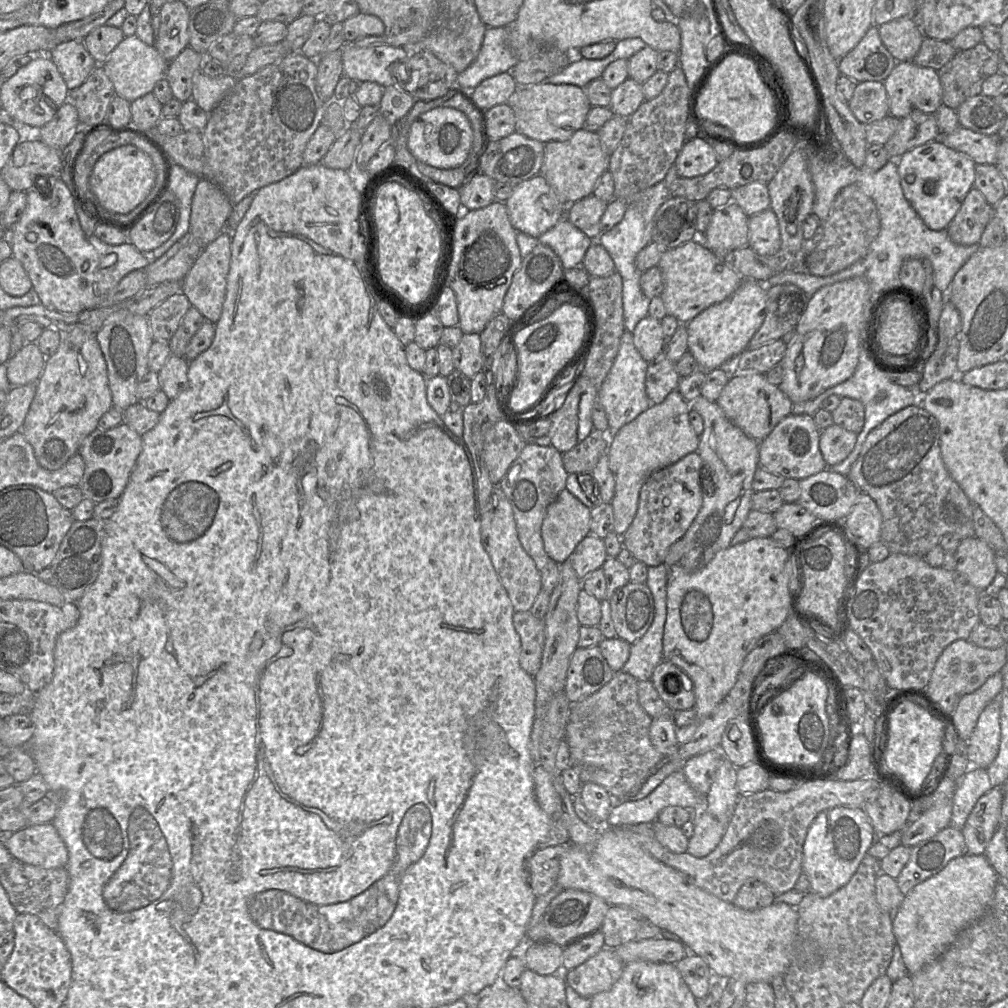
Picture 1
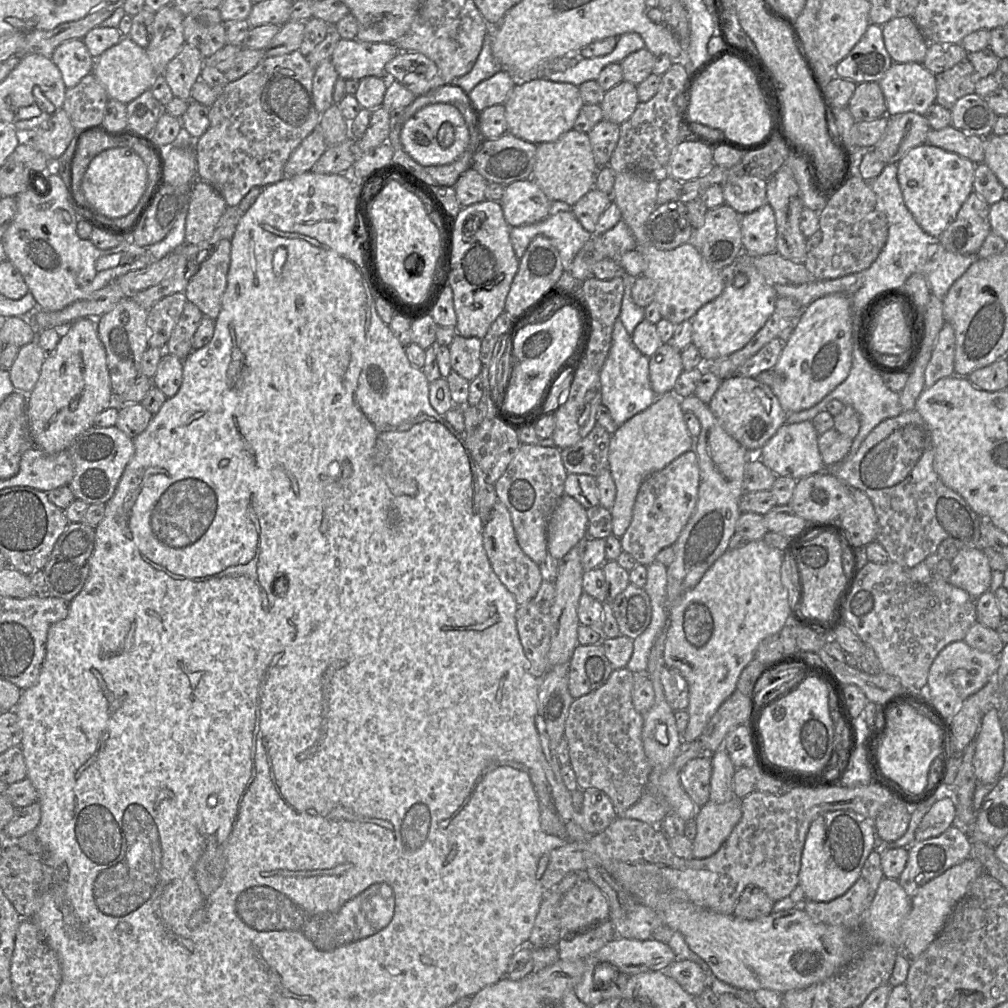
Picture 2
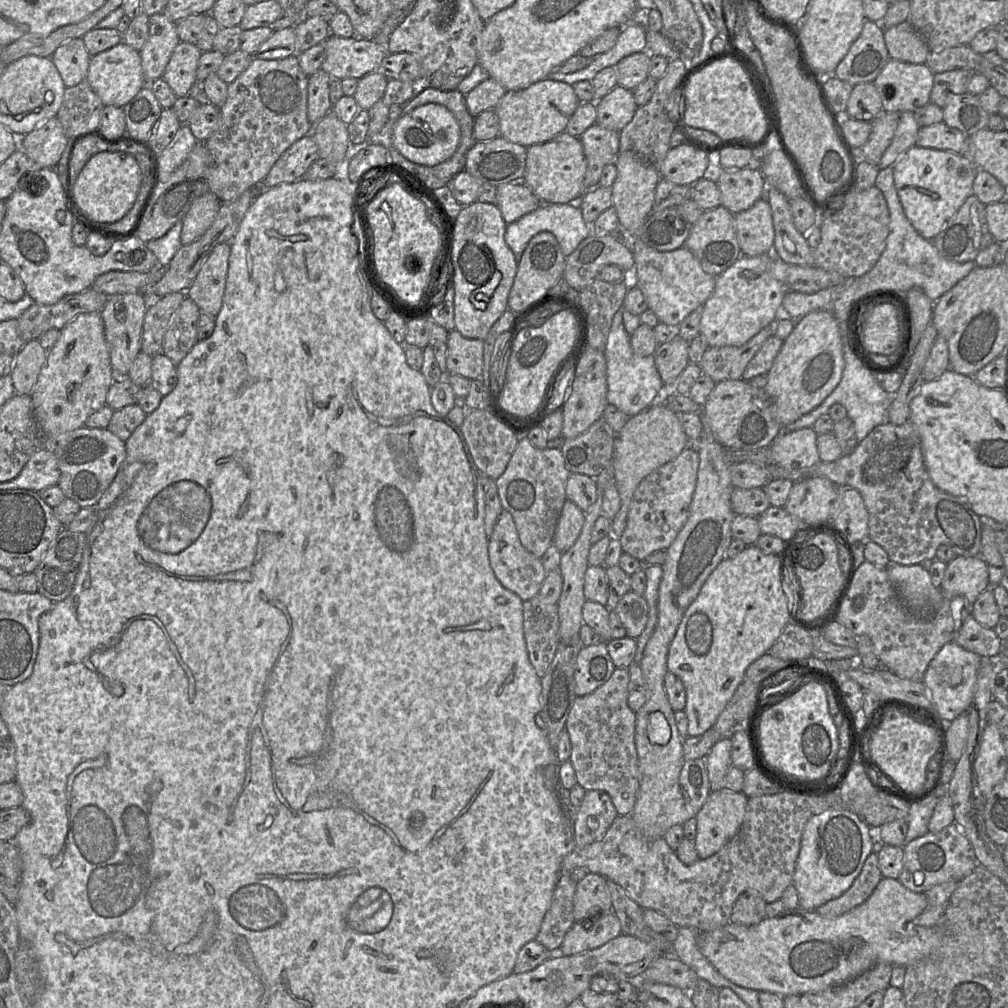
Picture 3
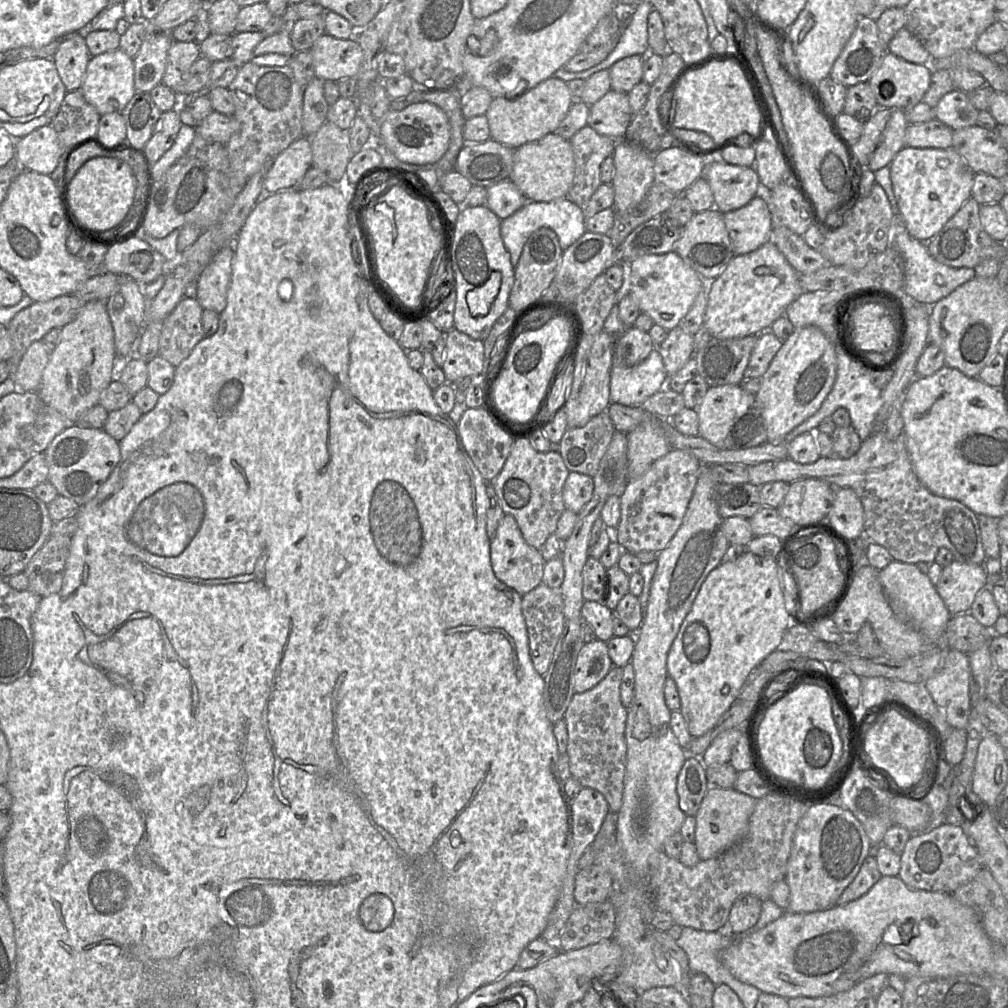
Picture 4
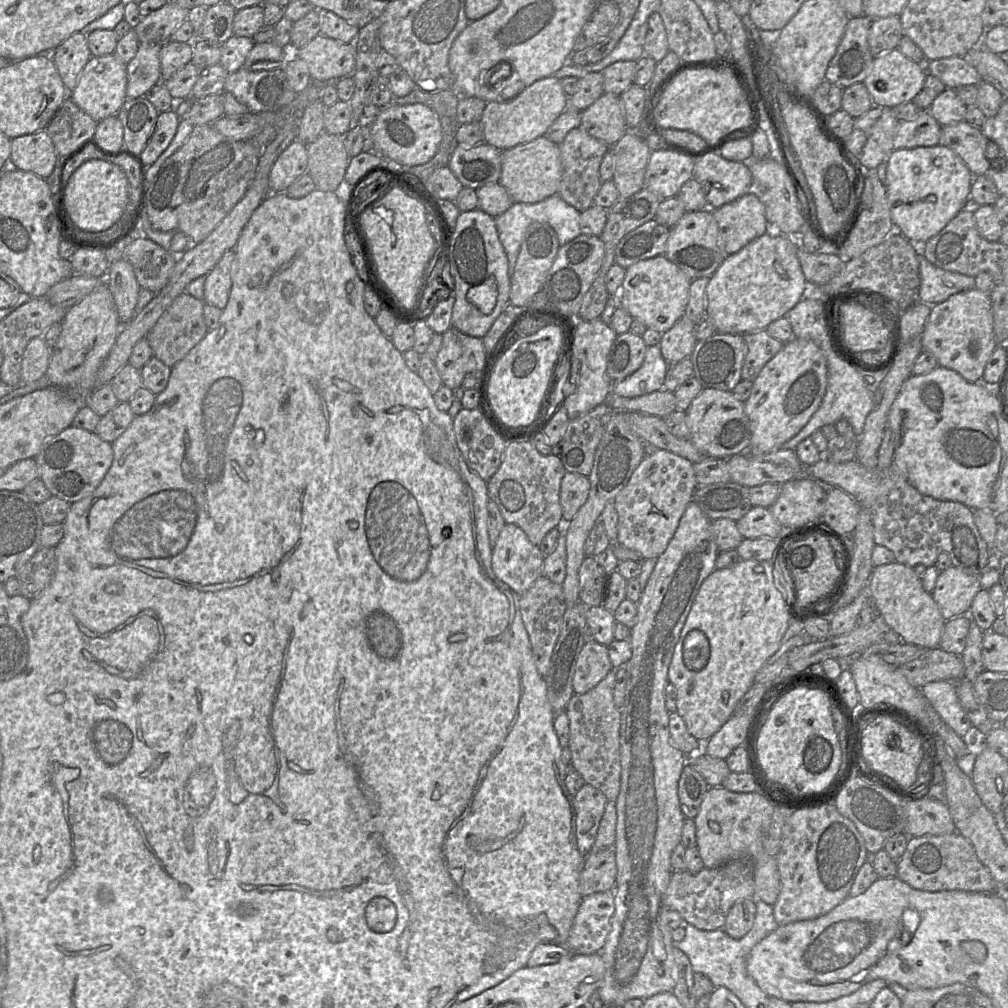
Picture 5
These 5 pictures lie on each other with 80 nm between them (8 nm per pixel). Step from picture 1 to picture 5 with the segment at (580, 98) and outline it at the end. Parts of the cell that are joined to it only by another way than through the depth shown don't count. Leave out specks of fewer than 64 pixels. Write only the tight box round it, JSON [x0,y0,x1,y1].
[479,75,568,151]

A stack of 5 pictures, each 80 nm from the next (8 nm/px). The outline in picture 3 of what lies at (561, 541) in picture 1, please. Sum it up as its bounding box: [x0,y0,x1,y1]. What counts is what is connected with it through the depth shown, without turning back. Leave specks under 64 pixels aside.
[553,499,584,552]

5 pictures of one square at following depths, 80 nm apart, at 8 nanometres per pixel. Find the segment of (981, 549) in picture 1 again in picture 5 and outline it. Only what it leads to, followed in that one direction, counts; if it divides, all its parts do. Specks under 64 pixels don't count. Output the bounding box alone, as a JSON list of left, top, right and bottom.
[931,566,981,620]

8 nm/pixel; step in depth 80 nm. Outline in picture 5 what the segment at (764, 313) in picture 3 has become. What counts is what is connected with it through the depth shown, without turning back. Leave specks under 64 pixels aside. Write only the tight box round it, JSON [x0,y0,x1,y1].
[706,230,810,334]

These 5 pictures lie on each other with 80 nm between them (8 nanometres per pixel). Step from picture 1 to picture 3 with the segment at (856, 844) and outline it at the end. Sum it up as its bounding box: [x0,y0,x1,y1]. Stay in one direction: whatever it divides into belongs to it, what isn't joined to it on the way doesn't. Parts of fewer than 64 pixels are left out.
[793,809,876,911]

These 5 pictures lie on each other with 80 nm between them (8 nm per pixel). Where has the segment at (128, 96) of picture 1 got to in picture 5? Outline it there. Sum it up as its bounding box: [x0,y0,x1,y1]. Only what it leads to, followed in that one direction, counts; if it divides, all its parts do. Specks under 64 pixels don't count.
[69,54,127,123]

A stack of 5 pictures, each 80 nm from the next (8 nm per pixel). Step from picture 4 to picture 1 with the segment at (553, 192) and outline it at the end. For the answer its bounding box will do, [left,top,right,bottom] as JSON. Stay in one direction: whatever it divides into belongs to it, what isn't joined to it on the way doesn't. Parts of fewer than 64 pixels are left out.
[539,129,609,203]

